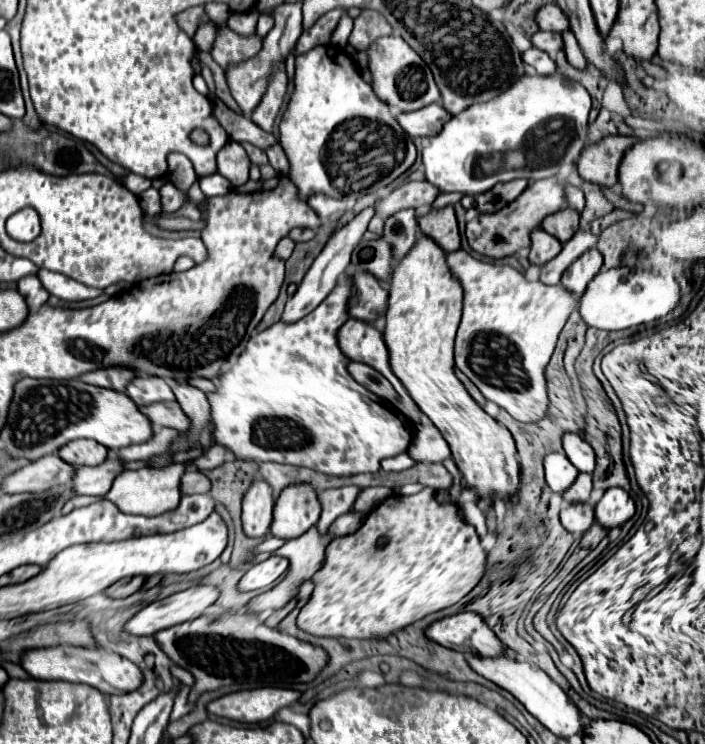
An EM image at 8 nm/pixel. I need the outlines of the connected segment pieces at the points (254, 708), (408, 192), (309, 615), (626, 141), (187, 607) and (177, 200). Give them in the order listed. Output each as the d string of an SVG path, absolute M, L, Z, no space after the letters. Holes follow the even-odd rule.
M262 687L254 691L228 693L208 703L208 711L212 711L212 715L218 717L230 717L232 721L260 723L272 719L280 709L290 707L298 699L300 699L300 691Z
M408 181L402 187L394 189L390 195L376 201L374 209L376 215L382 219L394 215L400 209L414 207L417 218L424 216L430 210L430 203L436 199L438 189L434 185L428 185L428 181Z
M424 487L410 497L390 495L366 515L356 533L334 537L326 547L324 565L312 577L314 593L300 609L298 627L320 637L386 637L468 595L484 575L486 551L480 545L476 529L464 521L460 507L452 501L440 501L436 495L438 489L432 487ZM380 539L386 539L386 543L378 545Z
M608 135L598 143L586 145L576 163L578 173L582 175L582 179L592 181L596 185L616 185L620 161L636 141L642 139L626 135Z
M194 585L166 599L154 601L140 609L126 625L130 635L154 635L166 627L192 621L204 613L218 599L218 589L210 585Z
M170 181L160 189L160 195L162 195L162 211L164 213L178 211L186 203L186 199L188 199L188 193L182 193Z

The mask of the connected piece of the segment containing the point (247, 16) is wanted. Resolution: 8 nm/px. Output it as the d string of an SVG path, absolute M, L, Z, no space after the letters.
M248 9L244 13L234 13L226 25L242 37L252 37L256 35L256 23L258 23L258 11Z

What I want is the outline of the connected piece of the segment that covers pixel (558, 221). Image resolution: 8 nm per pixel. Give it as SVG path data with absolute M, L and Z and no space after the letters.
M568 207L562 209L560 213L552 213L552 217L546 217L542 229L552 237L556 237L560 243L566 243L578 231L578 219L580 215Z

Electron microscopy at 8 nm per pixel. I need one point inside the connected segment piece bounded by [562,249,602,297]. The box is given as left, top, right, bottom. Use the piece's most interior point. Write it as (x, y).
(576, 278)

